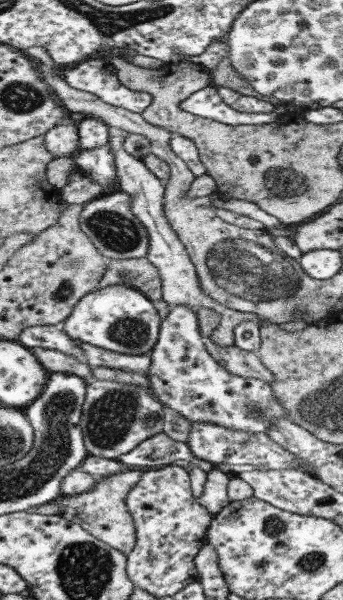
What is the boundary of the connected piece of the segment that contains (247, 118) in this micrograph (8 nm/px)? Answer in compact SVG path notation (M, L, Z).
M213 85L202 88L186 100L180 102L180 109L202 118L223 122L229 125L248 125L248 124L268 124L280 120L286 110L285 104L275 105L272 113L243 113L229 107L218 94L218 90Z

